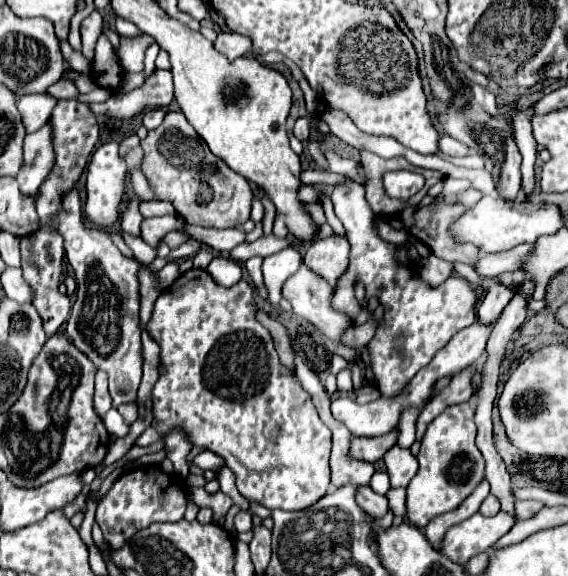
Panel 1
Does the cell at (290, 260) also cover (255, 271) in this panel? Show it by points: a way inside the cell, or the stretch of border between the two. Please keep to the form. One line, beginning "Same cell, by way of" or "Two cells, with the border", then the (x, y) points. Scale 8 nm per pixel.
Two cells, with the border (264, 258), (264, 262), (262, 265), (262, 273), (263, 284), (265, 285), (265, 290), (267, 290), (266, 301)

